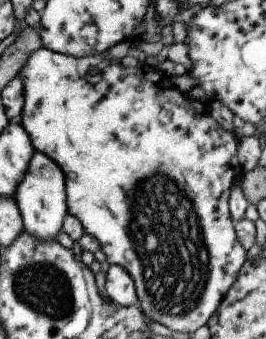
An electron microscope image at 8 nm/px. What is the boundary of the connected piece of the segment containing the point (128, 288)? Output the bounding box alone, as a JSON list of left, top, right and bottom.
[104,265,137,306]

